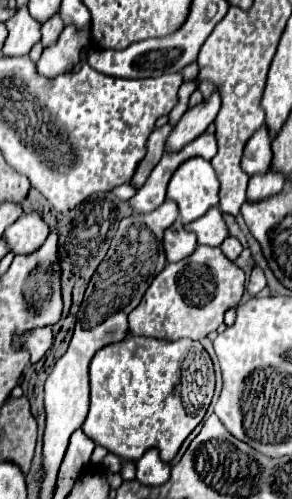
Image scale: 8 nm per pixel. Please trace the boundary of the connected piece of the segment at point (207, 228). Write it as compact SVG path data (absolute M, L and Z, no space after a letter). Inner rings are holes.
M210 208L204 216L200 216L200 220L184 224L184 228L192 230L198 236L198 244L208 244L208 246L220 246L222 240L228 236L228 228L218 208Z

